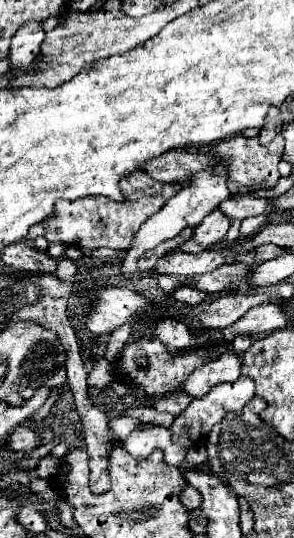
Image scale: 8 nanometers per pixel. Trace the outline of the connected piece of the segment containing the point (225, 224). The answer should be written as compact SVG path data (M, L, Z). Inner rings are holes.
M219 209L209 213L195 229L195 233L181 245L183 251L189 253L201 253L209 247L209 243L219 243L231 227L231 221L227 215L223 215Z

